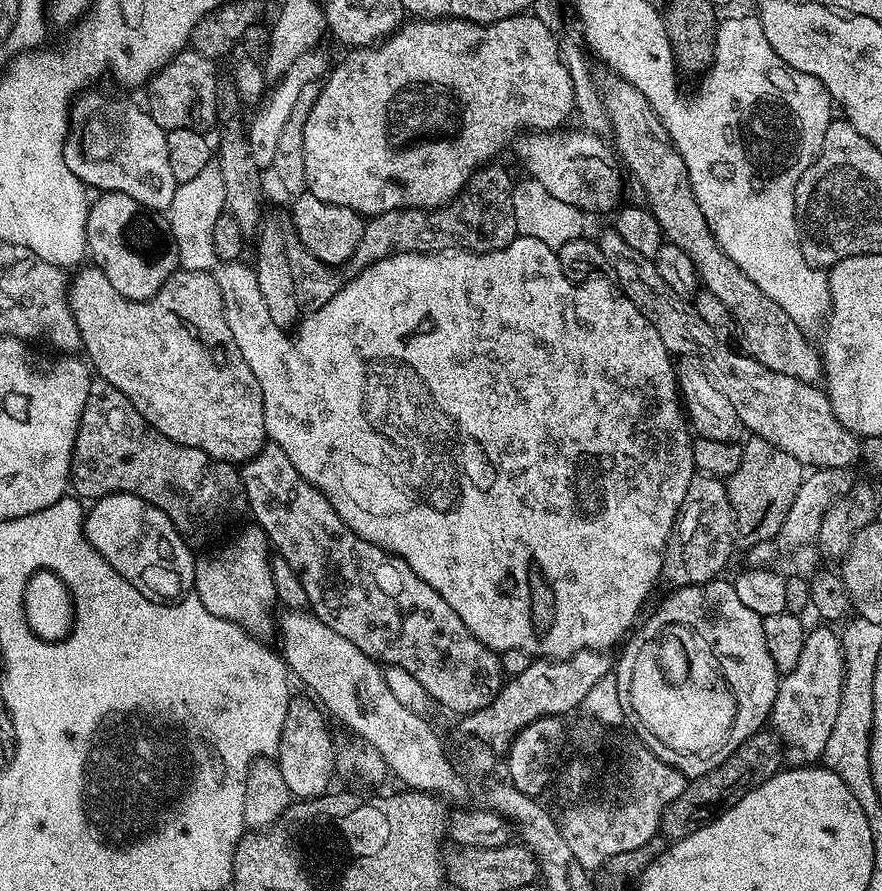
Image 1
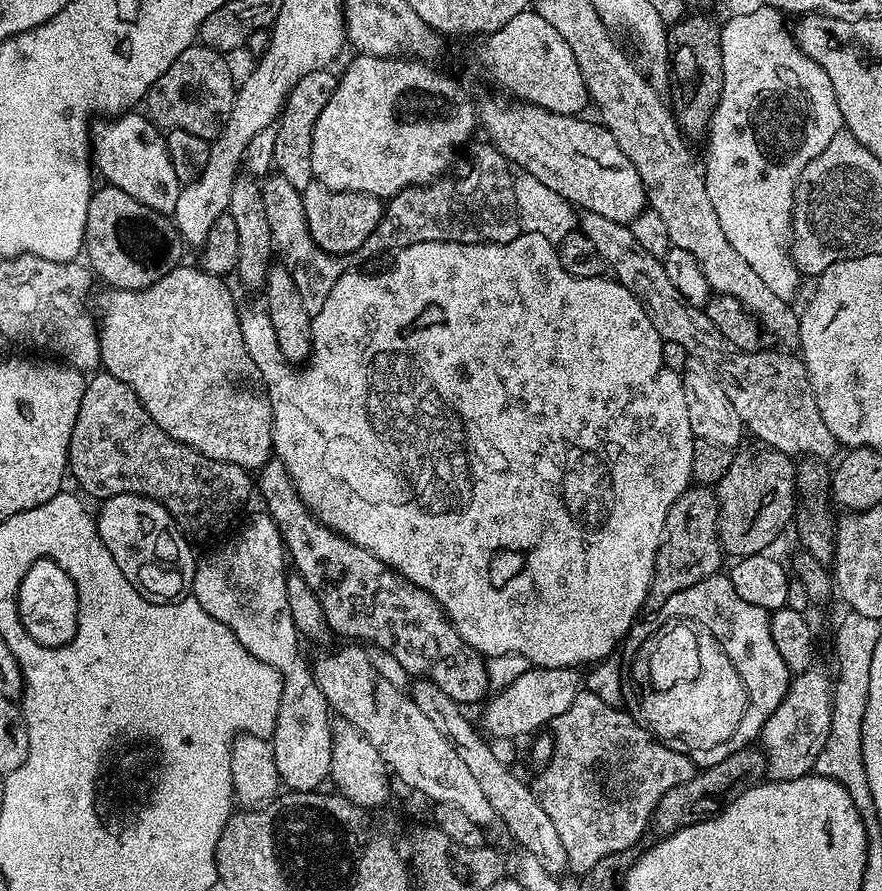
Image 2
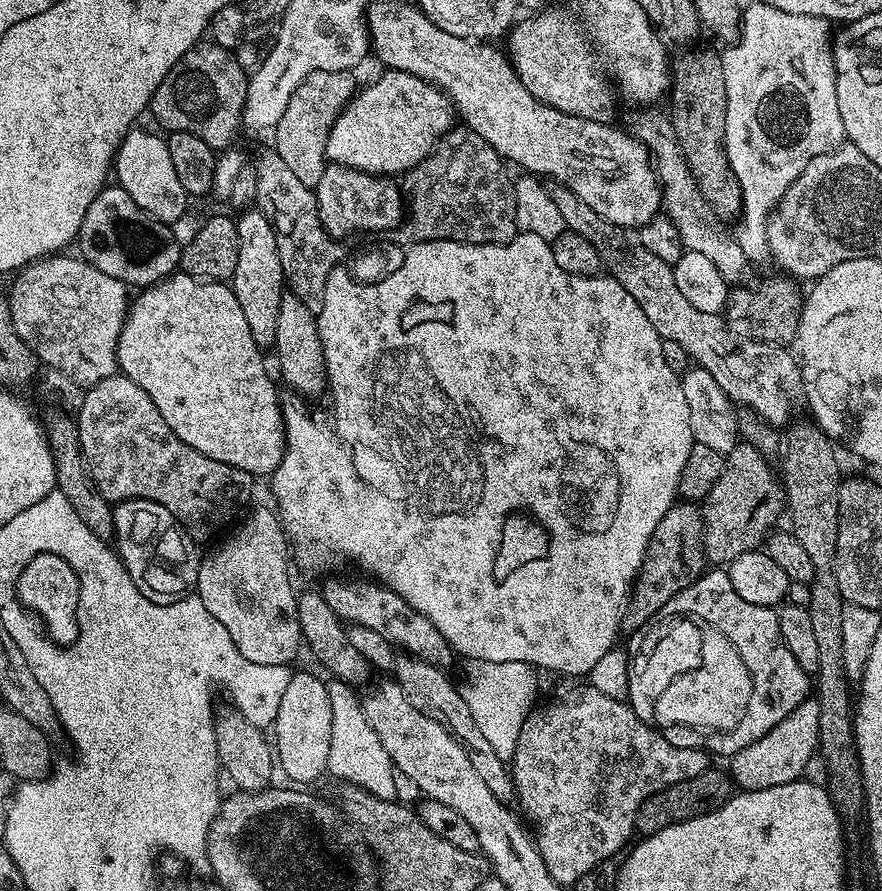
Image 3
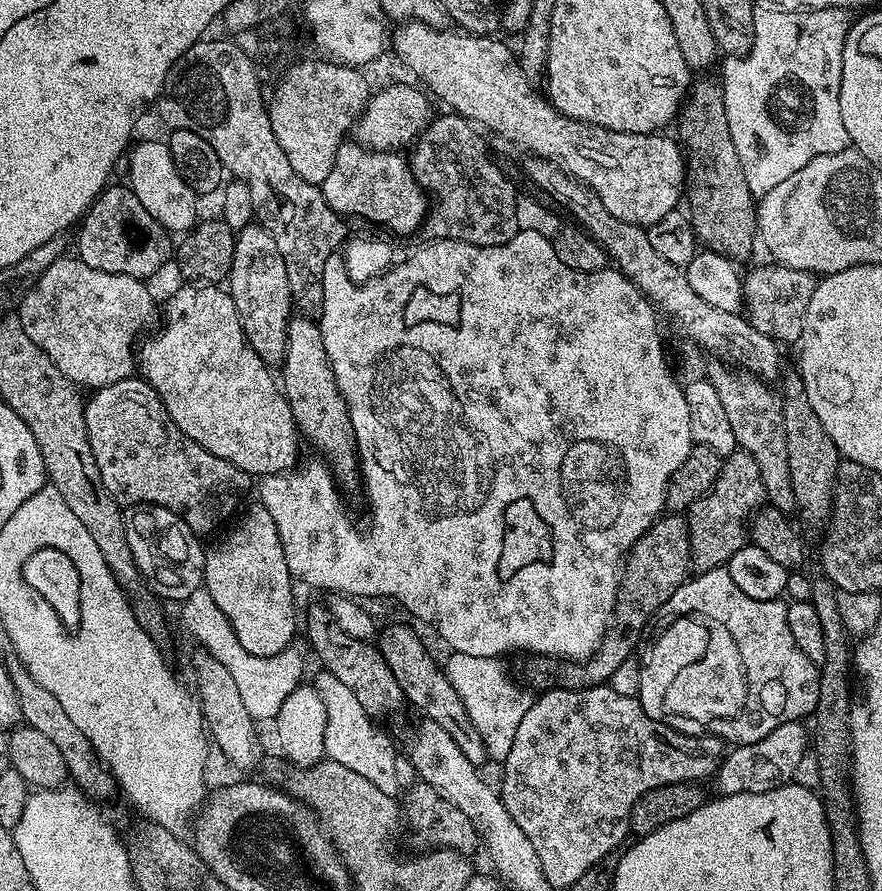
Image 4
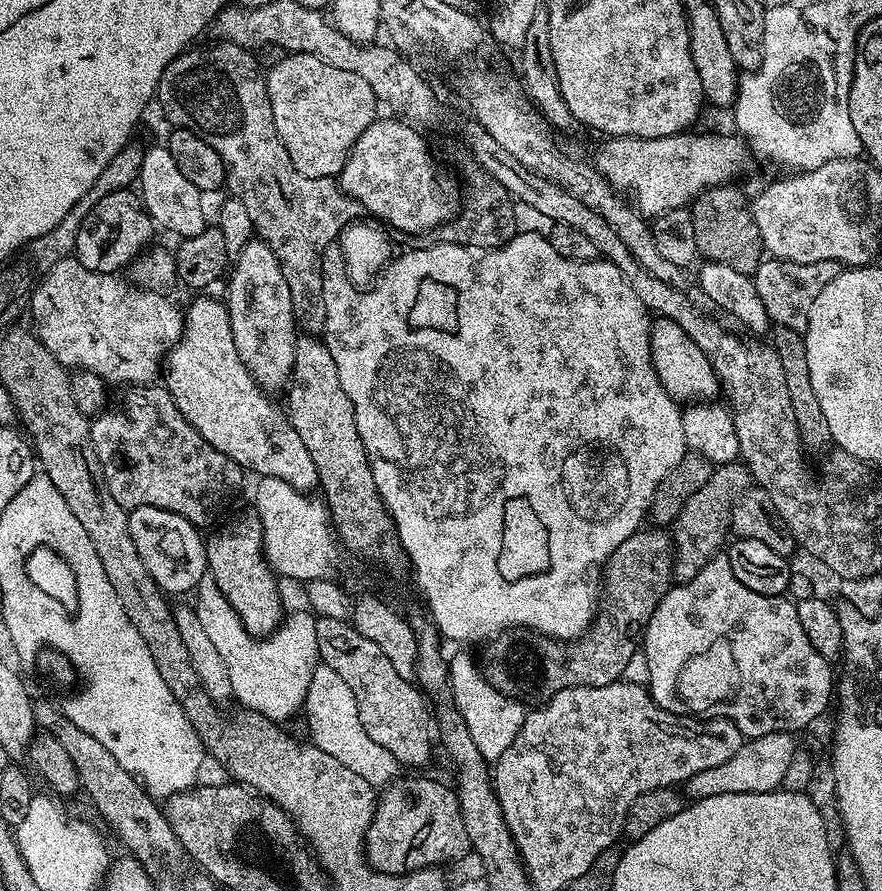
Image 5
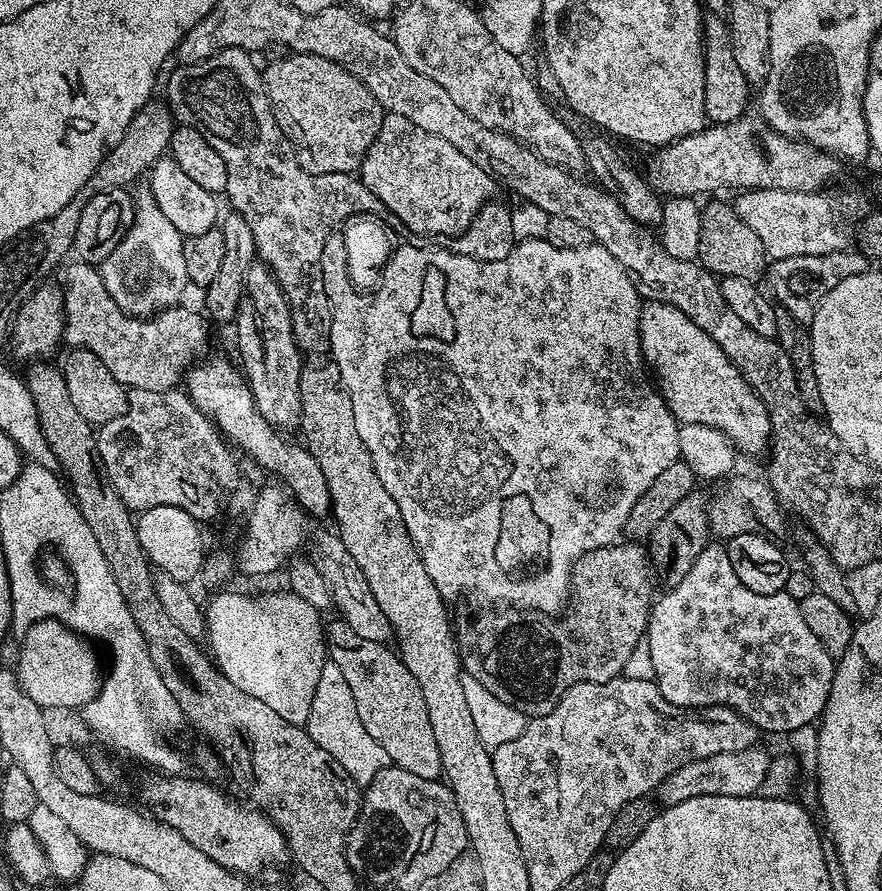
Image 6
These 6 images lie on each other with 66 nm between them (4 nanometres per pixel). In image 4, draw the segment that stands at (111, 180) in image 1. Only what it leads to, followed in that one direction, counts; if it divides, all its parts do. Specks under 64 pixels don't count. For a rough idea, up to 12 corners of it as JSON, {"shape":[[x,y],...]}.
{"shape":[[163,139],[126,156],[127,187],[170,234],[198,220]]}

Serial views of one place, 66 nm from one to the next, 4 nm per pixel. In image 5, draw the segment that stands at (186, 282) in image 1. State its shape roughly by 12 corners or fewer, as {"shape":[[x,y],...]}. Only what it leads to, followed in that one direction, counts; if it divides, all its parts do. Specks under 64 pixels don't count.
{"shape":[[227,303],[184,312],[163,387],[214,450],[315,493],[285,409],[234,346]]}

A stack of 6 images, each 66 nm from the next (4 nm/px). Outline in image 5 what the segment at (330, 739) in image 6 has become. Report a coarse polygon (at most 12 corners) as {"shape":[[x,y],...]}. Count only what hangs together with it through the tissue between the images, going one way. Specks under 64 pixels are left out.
{"shape":[[317,663],[305,700],[311,741],[385,787],[393,755],[358,719],[353,691]]}

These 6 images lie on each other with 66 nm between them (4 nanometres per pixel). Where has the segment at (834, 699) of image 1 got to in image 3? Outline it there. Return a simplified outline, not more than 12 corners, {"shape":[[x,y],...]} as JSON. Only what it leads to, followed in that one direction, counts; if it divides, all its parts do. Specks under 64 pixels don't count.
{"shape":[[803,700],[732,754],[745,792],[803,777],[819,747],[818,702]]}

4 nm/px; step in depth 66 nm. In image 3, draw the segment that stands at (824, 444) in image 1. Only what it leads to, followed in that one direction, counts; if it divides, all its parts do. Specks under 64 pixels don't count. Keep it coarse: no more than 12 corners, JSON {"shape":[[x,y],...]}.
{"shape":[[566,186],[565,229],[598,250],[661,340],[733,405],[780,430],[802,385],[787,347],[738,336],[690,306],[673,265]]}

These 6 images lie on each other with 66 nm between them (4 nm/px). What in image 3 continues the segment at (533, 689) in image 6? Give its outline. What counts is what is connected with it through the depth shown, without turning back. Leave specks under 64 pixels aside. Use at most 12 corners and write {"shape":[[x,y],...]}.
{"shape":[[666,510],[623,631],[638,631],[705,571],[704,514]]}

